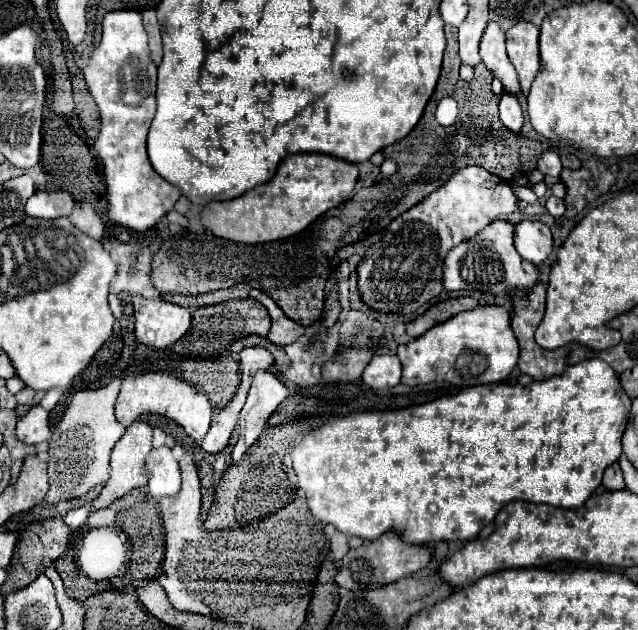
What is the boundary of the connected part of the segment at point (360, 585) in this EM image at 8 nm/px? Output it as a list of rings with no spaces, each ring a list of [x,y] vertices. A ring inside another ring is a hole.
[[[392,532],[380,536],[374,542],[366,542],[356,550],[350,550],[344,560],[342,560],[342,568],[338,570],[334,582],[342,588],[360,592],[360,590],[372,590],[372,588],[380,588],[384,584],[396,582],[400,578],[408,578],[414,572],[422,570],[428,562],[430,562],[430,552],[432,548],[426,546],[414,546],[408,542],[398,540],[398,536],[394,536]]]

